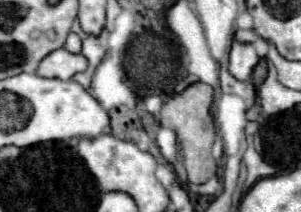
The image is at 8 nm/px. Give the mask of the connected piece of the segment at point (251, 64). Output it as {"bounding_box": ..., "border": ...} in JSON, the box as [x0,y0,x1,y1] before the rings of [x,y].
{"bounding_box":[230,41,260,79],"border":[[[234,41],[232,51],[230,51],[230,73],[236,79],[250,79],[252,69],[256,67],[256,63],[260,61],[254,45],[250,43],[238,43]]]}

